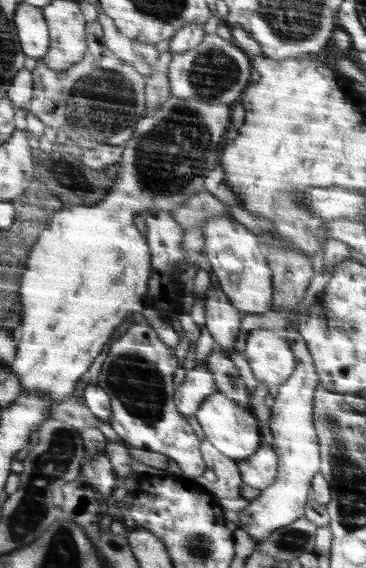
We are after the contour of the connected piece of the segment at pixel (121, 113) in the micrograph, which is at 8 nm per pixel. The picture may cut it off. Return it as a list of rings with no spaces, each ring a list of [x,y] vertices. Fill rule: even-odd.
[[[88,22],[87,54],[68,70],[50,70],[40,60],[31,72],[34,87],[28,110],[44,125],[62,129],[84,151],[101,145],[126,144],[144,116],[144,77],[102,45],[102,26]]]

